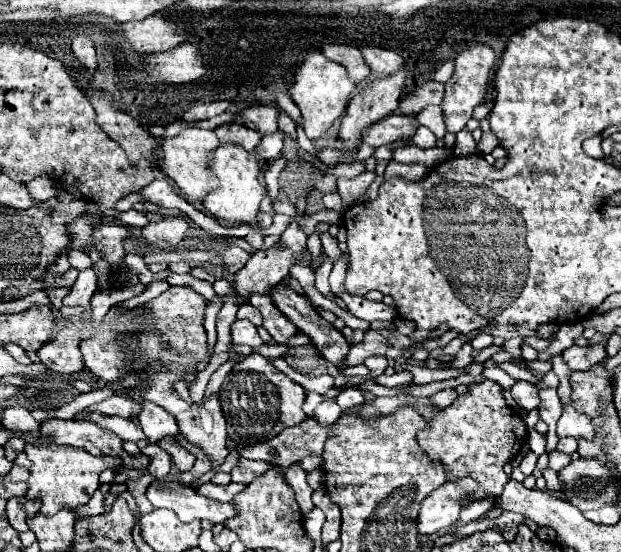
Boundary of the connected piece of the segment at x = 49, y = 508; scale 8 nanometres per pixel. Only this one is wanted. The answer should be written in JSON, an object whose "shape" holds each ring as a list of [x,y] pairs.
{"shape":[[[26,446],[26,454],[32,462],[30,468],[30,480],[28,480],[28,494],[26,498],[32,500],[40,500],[40,514],[44,516],[52,516],[62,508],[70,508],[74,510],[80,504],[86,504],[94,490],[98,488],[98,476],[102,470],[110,468],[116,470],[122,462],[114,456],[90,456],[86,450],[82,448],[74,448],[74,446]]]}

